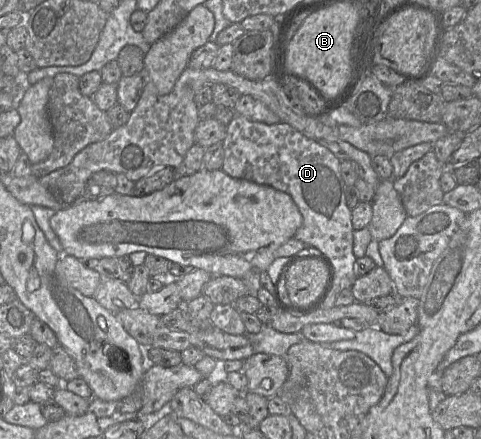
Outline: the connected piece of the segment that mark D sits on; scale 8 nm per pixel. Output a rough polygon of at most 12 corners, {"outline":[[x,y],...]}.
{"outline":[[236,115],[222,170],[288,193],[294,238],[357,278],[339,158],[287,123]]}

